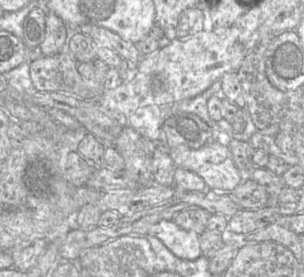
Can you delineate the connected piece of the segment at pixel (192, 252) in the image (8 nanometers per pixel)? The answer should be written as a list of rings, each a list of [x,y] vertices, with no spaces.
[[[173,220],[155,224],[150,229],[150,235],[161,240],[180,259],[195,260],[202,255],[199,235],[179,228]]]

